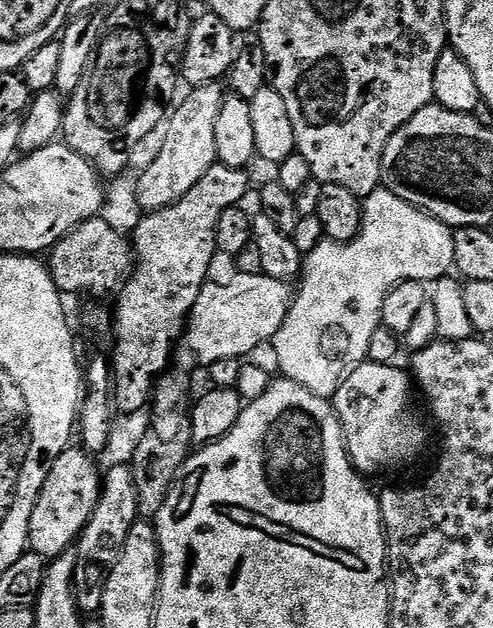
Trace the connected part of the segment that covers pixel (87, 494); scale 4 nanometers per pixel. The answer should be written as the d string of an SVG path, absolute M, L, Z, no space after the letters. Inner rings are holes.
M82 446L65 448L60 458L56 458L32 510L29 551L43 558L53 558L75 547L76 541L86 529L86 523L92 518L92 510L96 510L98 495L102 493L102 476L94 460L95 457Z

